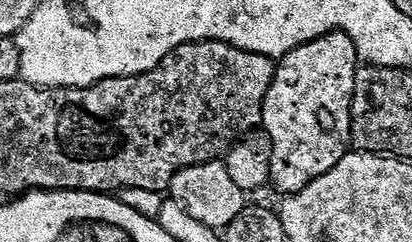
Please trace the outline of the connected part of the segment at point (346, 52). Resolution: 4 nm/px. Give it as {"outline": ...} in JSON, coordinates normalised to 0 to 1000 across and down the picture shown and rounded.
{"outline":[[[791,136],[784,153],[772,153],[731,194],[721,194],[709,219],[692,223],[675,256],[667,322],[653,360],[653,393],[643,393],[636,529],[653,558],[653,574],[663,574],[663,690],[658,694],[655,760],[660,769],[670,764],[682,789],[680,802],[704,806],[709,798],[728,798],[733,781],[750,773],[750,756],[760,756],[779,723],[808,707],[808,690],[818,690],[818,674],[828,674],[828,657],[847,628],[847,603],[854,595],[852,413],[862,372],[862,310],[871,298],[874,281],[876,240],[867,194],[857,178],[857,161],[847,161],[847,145],[835,136]]]}

